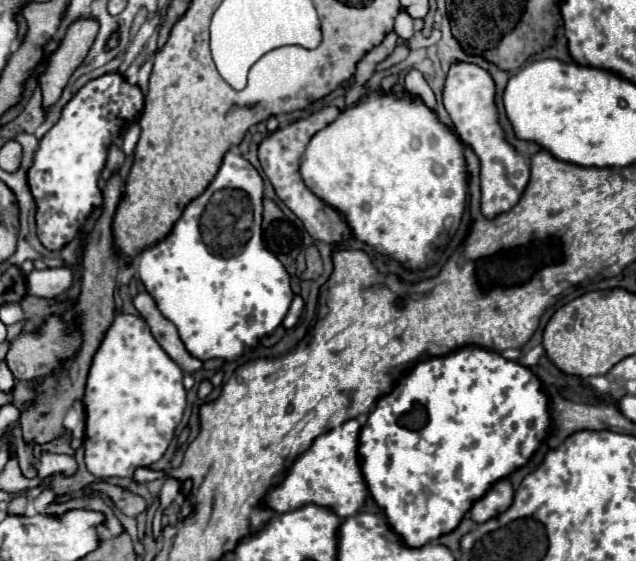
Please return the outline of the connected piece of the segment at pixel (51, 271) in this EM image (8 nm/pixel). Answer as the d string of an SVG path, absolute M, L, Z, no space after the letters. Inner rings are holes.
M43 268L27 276L27 290L39 298L59 298L71 286L73 274L69 268Z

